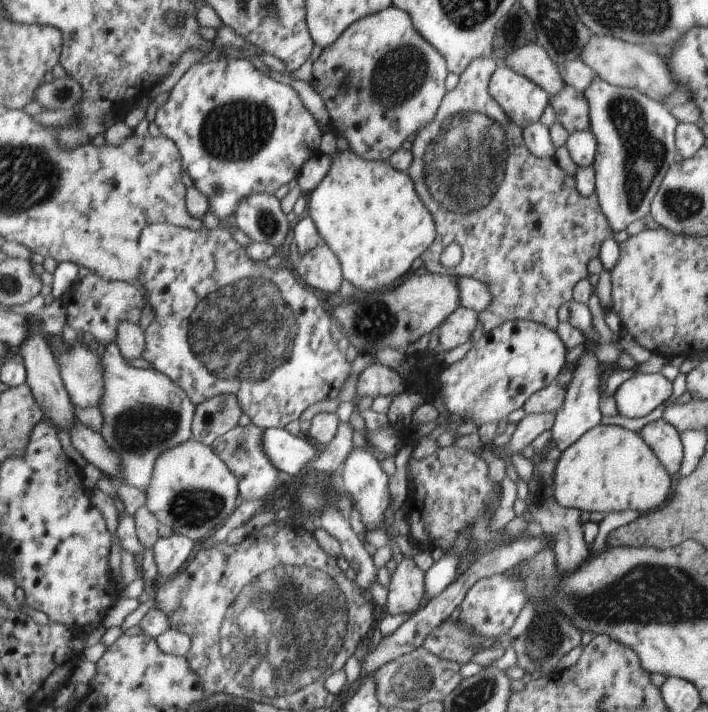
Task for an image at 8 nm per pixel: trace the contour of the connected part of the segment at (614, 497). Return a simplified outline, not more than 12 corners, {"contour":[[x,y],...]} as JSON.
{"contour":[[597,425],[557,454],[553,496],[649,513],[671,476],[640,434]]}

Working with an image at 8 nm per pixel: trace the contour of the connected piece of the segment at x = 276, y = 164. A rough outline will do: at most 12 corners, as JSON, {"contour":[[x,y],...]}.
{"contour":[[250,60],[190,66],[155,122],[219,221],[322,135]]}

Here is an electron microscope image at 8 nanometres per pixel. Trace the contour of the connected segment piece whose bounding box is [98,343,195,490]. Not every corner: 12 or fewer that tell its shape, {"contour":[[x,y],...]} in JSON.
{"contour":[[116,344],[100,352],[101,436],[123,482],[192,438],[195,405]]}

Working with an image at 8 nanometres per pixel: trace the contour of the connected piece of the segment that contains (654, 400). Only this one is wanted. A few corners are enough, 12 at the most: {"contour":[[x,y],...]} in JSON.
{"contour":[[660,372],[636,374],[614,394],[618,414],[641,418],[673,393]]}

